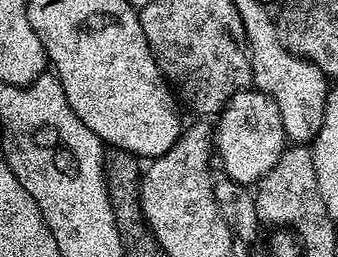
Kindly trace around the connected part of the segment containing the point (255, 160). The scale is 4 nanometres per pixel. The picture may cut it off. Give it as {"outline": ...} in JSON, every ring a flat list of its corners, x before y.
{"outline":[[249,87,242,92,236,92,224,105,217,116,218,123,214,125,214,149,221,161,225,176,242,185,257,184,261,178,269,173,278,159,284,153,287,137,282,127,282,115,278,111,278,105,270,95,255,88]]}

